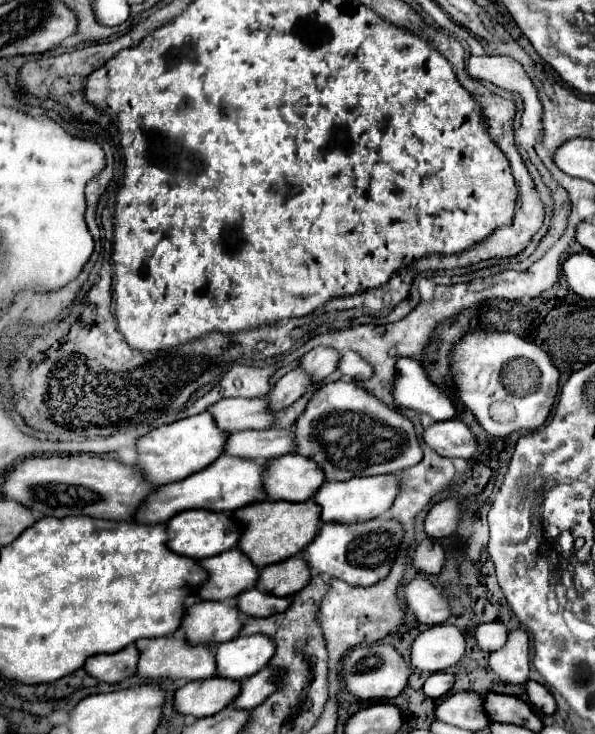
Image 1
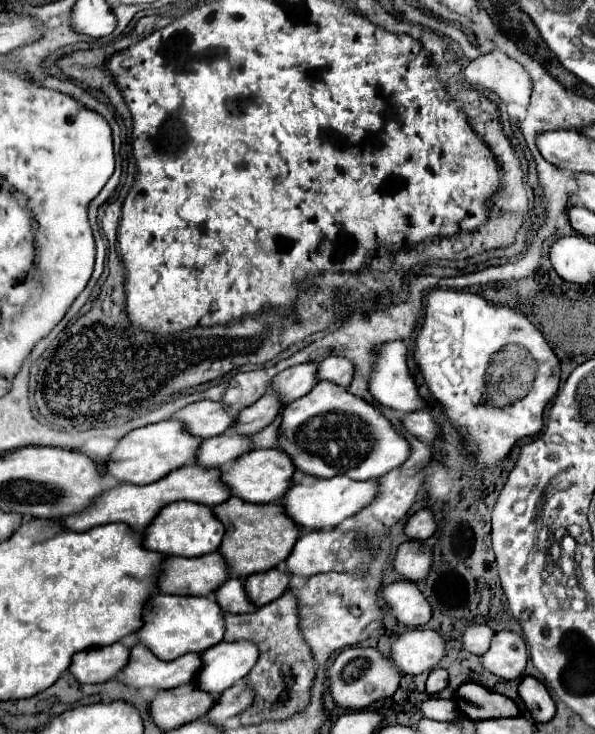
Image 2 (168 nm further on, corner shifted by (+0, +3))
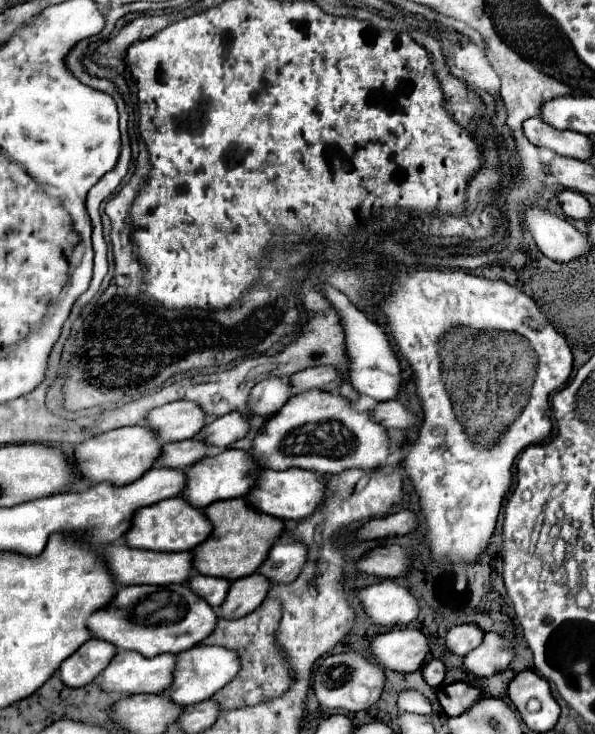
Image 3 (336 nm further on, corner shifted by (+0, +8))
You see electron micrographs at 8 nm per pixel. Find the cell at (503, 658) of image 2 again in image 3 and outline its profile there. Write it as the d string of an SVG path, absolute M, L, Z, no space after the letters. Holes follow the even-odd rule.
M487 632L483 644L475 648L473 652L469 652L463 664L475 676L487 678L487 676L507 670L513 658L515 658L513 642L497 632Z

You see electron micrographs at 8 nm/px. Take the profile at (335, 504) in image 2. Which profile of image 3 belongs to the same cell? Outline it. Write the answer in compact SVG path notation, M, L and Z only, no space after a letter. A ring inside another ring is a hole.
M289 468L289 470L261 470L261 476L255 484L255 488L251 490L251 494L247 496L247 500L259 510L265 512L269 516L281 518L281 520L305 520L305 516L311 516L319 506L321 500L325 500L327 496L327 484L325 478L317 472L311 470L301 470L301 468Z

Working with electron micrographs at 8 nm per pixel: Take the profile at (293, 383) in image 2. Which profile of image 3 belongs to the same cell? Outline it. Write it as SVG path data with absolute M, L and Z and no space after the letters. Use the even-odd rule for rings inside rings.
M267 376L265 380L257 382L255 388L251 390L249 412L259 416L273 416L285 406L291 394L293 386L289 384L287 376Z

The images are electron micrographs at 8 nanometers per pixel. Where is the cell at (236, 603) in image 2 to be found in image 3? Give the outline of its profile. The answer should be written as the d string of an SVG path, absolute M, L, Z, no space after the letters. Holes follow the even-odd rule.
M195 574L189 580L189 588L197 592L201 598L205 598L211 606L221 606L225 602L229 586L231 582L225 578L213 578L213 576L203 576L203 574Z

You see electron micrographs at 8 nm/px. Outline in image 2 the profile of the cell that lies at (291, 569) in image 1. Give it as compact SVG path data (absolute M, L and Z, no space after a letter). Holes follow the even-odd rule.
M275 567L275 569L265 571L265 573L249 575L243 585L245 585L249 601L255 607L263 607L269 601L281 597L281 593L285 593L285 589L289 585L289 579L291 579L289 573Z

